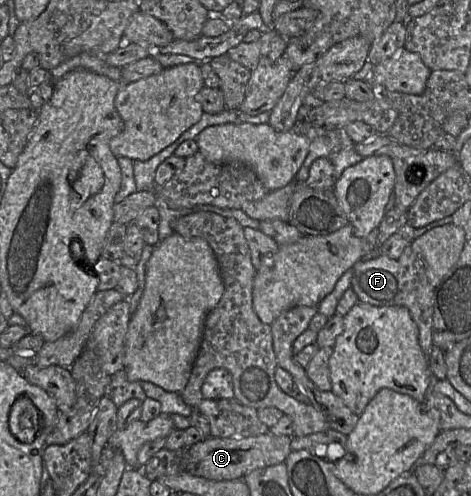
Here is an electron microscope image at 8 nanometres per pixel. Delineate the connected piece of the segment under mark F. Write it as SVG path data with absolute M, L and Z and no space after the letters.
M408 245L402 255L391 259L384 255L360 260L352 267L351 286L358 300L374 306L406 307L419 328L419 344L428 358L433 347L432 323L435 302L435 288L428 280L423 262Z

